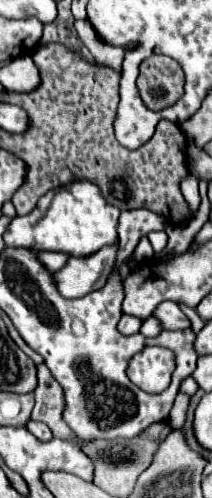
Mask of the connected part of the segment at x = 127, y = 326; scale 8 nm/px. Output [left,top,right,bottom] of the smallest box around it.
[119,314,143,336]

